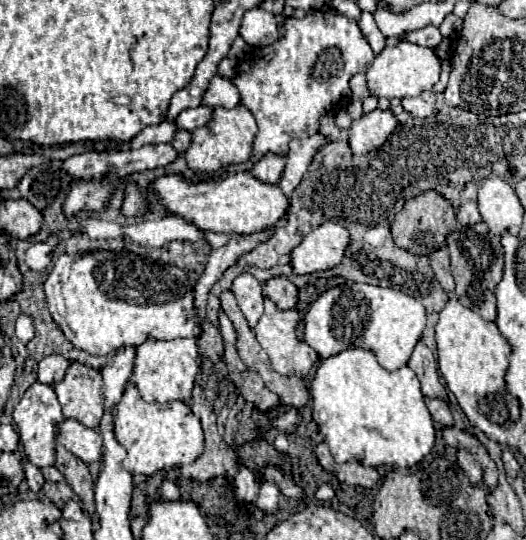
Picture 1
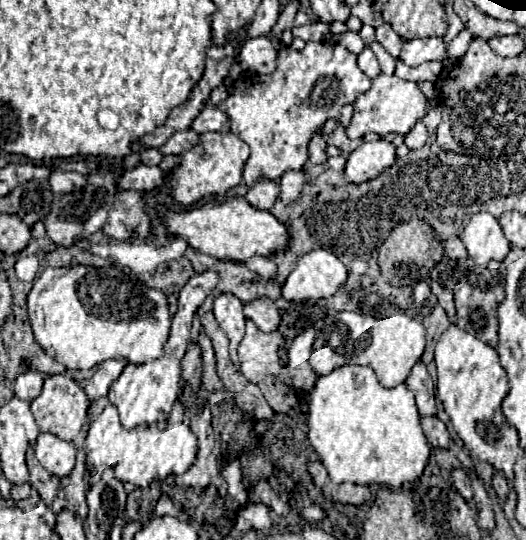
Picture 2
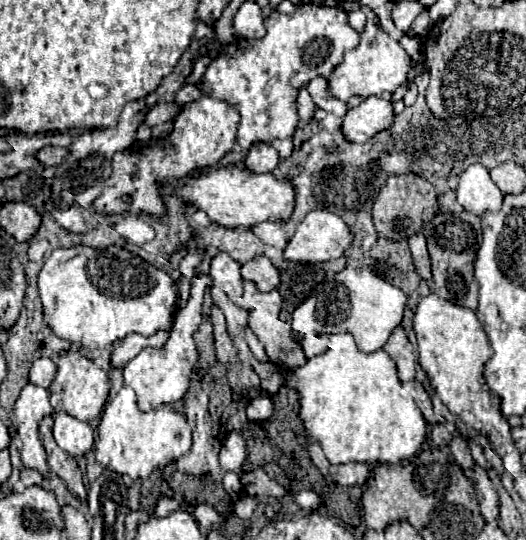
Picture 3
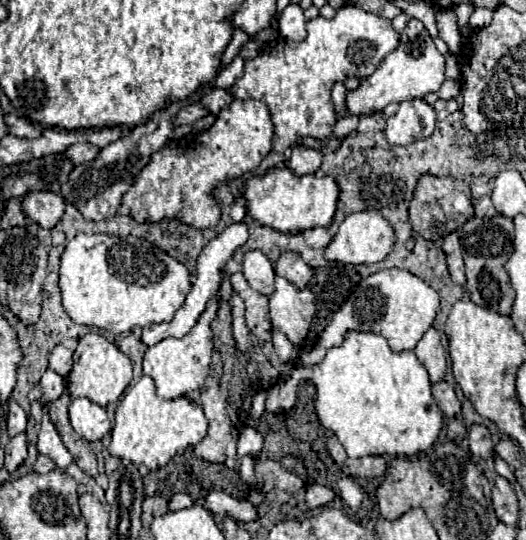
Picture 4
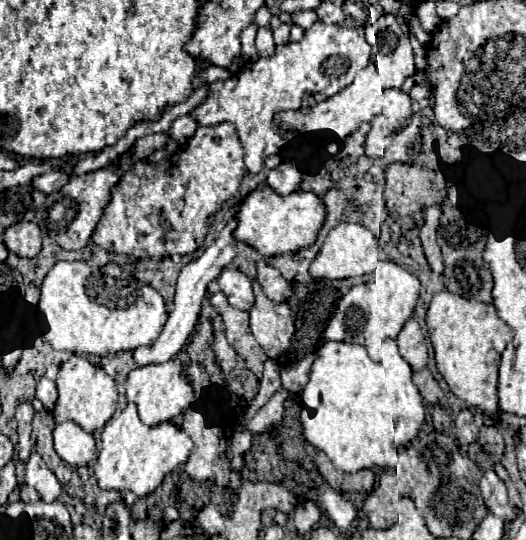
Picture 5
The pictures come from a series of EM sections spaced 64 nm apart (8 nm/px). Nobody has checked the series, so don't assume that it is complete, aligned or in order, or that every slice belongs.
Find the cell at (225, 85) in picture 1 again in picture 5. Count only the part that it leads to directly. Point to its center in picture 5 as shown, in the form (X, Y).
(185, 127)

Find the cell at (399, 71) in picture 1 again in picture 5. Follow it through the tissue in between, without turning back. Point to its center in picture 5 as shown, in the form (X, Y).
(385, 63)

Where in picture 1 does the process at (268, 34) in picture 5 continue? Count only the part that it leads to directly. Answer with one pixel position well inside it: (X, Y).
(259, 29)

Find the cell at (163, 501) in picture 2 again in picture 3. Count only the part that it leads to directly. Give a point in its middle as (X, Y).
(166, 505)

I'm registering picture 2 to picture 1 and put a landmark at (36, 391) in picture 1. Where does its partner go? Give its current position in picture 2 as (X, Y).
(15, 404)

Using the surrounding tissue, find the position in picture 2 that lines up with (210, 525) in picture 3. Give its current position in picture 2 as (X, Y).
(208, 538)

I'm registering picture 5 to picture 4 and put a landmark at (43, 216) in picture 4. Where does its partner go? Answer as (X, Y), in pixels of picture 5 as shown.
(23, 245)

